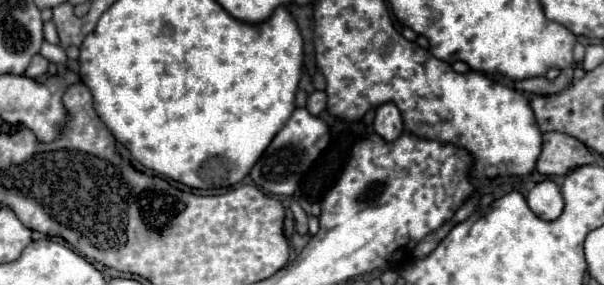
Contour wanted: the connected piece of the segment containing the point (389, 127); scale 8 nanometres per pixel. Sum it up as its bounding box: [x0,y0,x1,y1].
[373,103,403,141]

